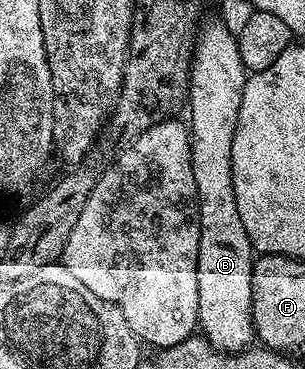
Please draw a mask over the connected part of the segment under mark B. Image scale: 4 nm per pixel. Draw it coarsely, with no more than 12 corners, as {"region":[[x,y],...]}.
{"region":[[214,17],[191,57],[203,338],[238,353],[253,248],[233,193],[248,69]]}

